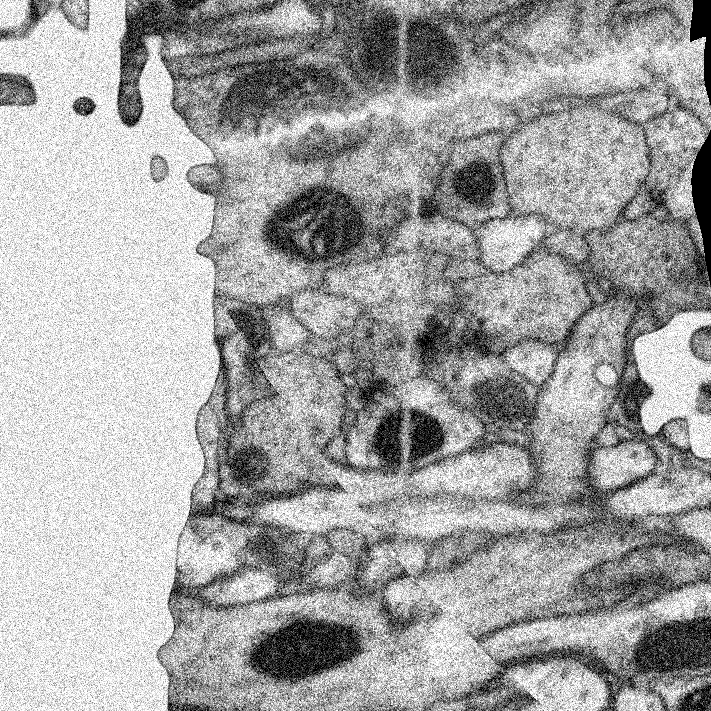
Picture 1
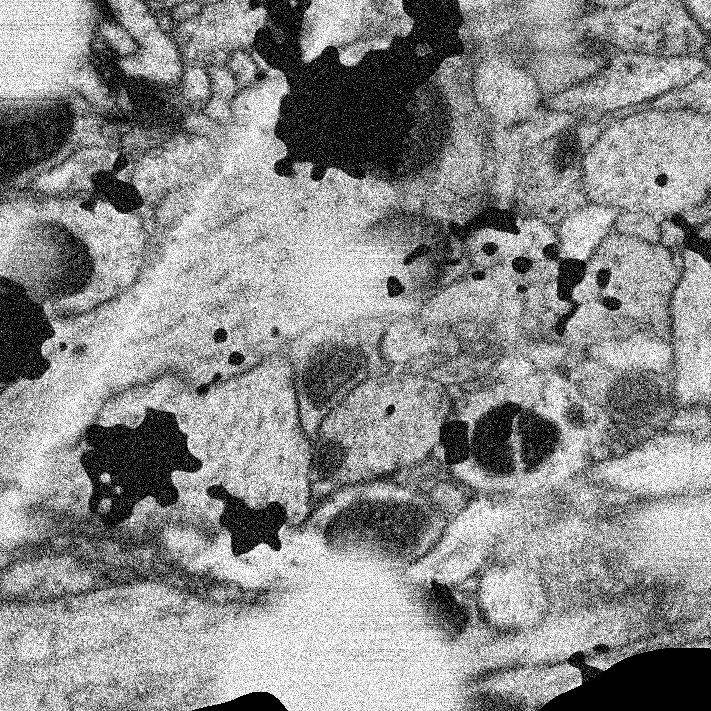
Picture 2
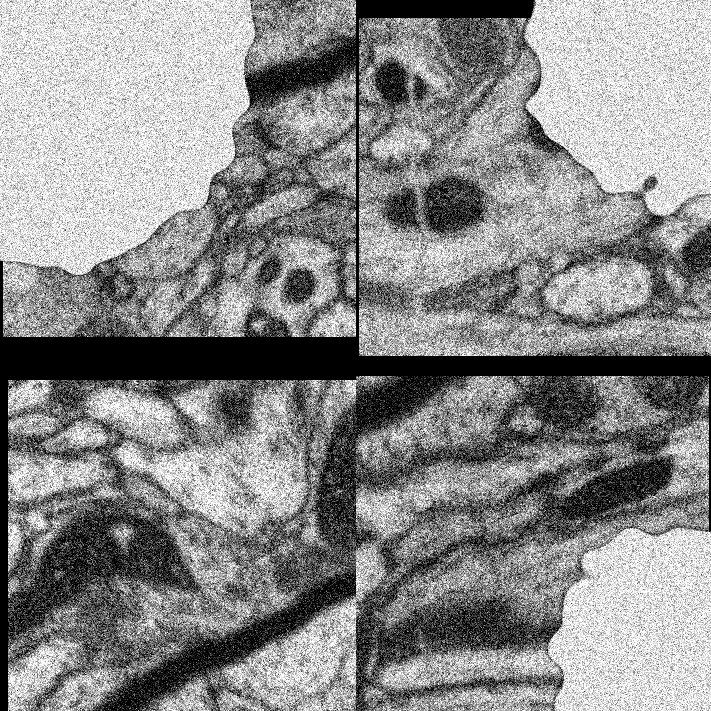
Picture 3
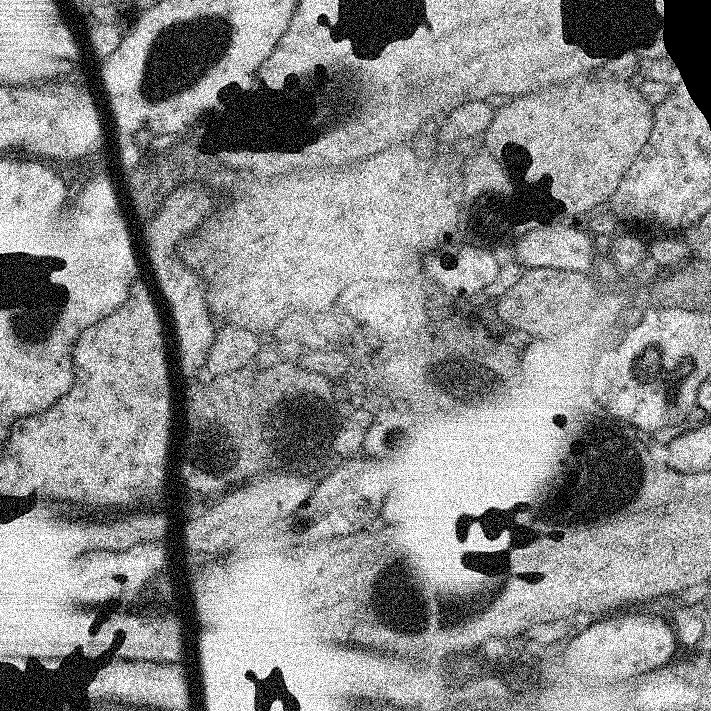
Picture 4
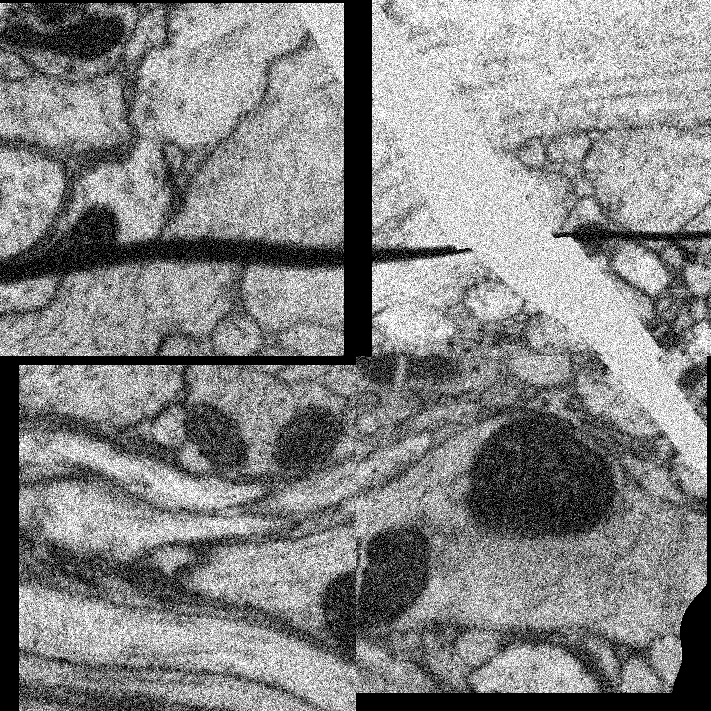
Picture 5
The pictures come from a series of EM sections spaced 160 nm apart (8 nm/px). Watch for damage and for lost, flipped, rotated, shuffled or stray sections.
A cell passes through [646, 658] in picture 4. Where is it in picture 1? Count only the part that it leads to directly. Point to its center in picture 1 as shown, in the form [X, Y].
[558, 692]

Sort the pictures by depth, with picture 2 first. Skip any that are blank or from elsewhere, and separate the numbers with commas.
2, 1, 3, 4, 5

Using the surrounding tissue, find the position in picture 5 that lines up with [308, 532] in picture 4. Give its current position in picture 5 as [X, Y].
[289, 536]

